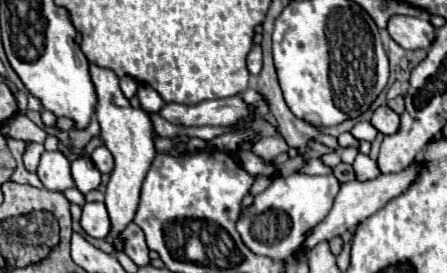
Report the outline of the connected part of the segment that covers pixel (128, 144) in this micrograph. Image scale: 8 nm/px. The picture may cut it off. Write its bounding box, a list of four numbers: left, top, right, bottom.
[90,64,156,252]

